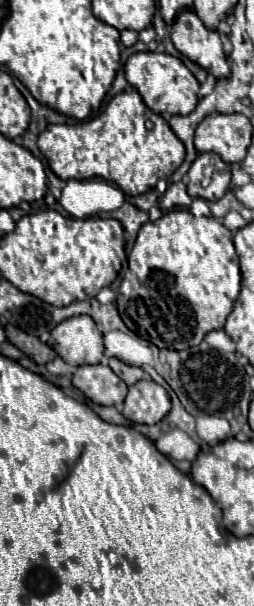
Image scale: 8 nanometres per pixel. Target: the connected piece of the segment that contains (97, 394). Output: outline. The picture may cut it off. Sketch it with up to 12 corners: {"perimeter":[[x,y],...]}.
{"perimeter":[[103,364],[79,366],[73,384],[95,404],[113,406],[127,384]]}

